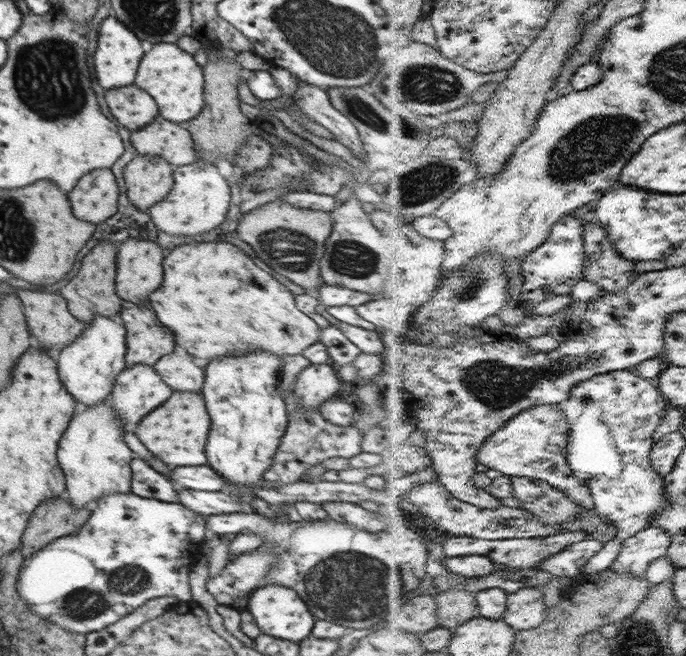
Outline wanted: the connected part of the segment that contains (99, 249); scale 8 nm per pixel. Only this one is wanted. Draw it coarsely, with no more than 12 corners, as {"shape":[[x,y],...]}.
{"shape":[[96,246],[60,294],[87,325],[114,319],[118,246]]}

